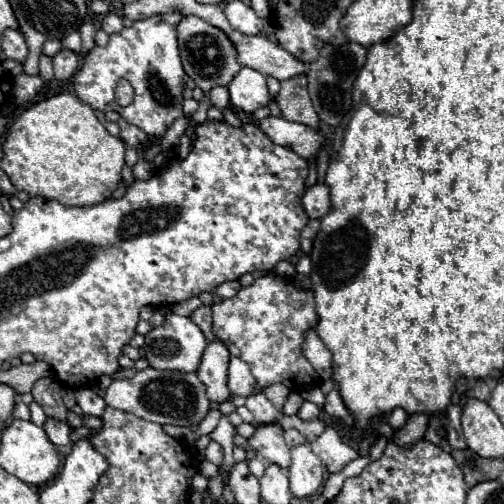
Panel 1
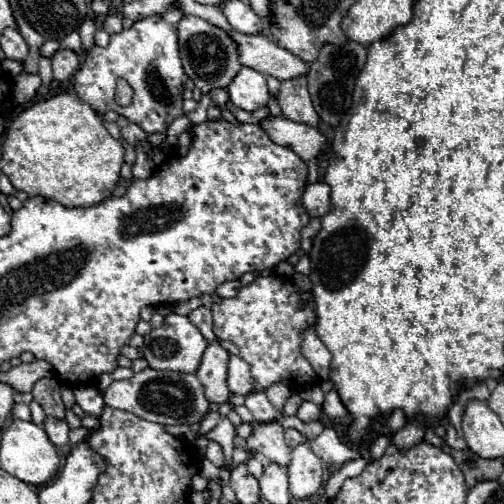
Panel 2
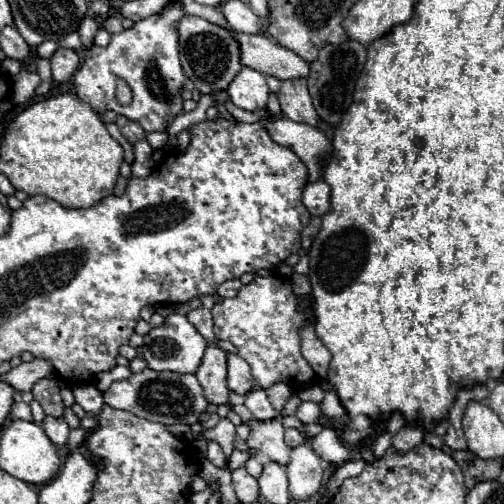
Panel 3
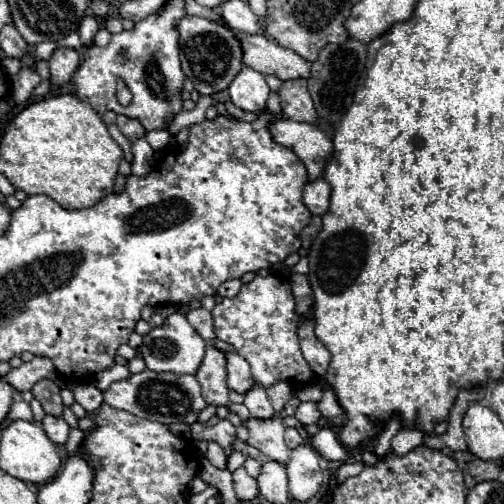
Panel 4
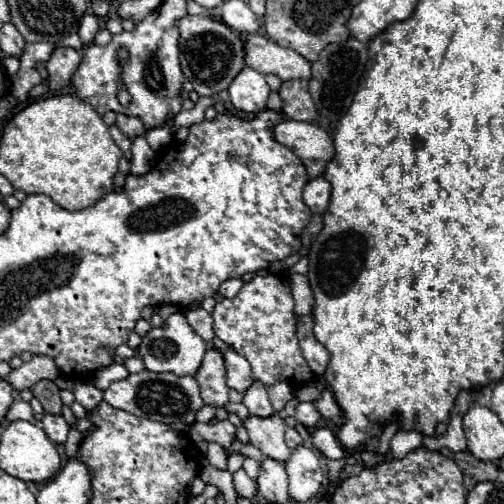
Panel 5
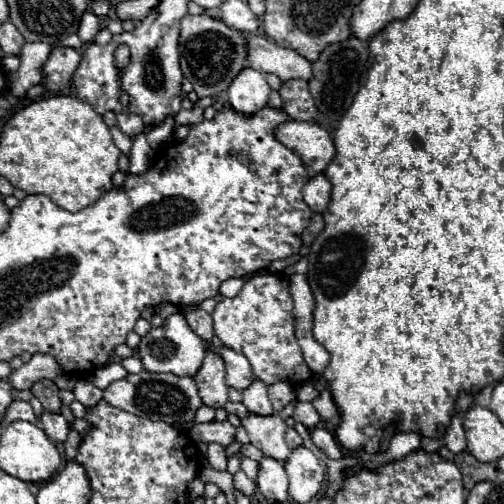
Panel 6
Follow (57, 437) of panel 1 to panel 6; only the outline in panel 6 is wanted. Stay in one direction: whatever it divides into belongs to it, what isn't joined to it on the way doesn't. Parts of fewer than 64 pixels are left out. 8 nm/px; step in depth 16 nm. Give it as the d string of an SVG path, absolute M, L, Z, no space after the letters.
M44 412L40 422L42 422L42 430L48 434L50 440L54 440L54 442L64 442L66 440L70 426L68 426L68 422L64 420L62 414Z

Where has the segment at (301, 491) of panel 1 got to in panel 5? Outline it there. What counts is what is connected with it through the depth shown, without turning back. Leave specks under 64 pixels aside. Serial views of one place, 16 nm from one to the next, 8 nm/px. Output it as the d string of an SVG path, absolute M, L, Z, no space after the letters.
M298 446L292 450L290 460L286 462L286 472L290 480L290 498L296 502L308 502L314 494L318 494L324 470L320 466L318 456L306 448Z

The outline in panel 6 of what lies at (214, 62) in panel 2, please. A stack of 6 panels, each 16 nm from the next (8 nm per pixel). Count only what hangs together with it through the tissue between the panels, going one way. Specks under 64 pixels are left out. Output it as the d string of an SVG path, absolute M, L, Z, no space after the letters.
M184 16L180 22L180 66L184 78L194 86L194 92L202 96L218 96L228 90L230 82L246 64L244 38L234 28L228 28L222 20L212 16Z

